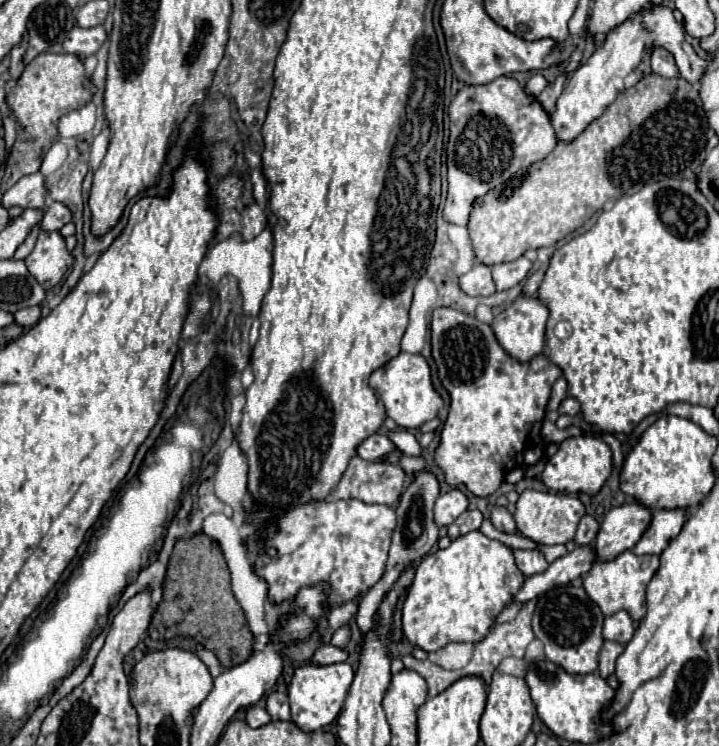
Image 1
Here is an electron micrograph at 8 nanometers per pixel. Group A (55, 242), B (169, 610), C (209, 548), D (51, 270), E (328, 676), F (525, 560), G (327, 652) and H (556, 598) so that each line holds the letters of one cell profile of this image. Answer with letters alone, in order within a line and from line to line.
A D
B C
E
F
G
H

